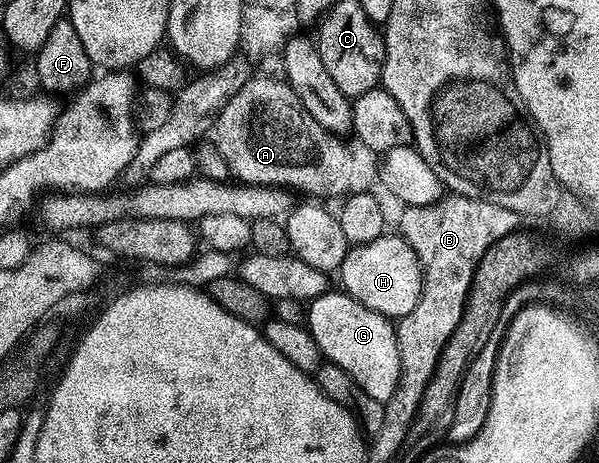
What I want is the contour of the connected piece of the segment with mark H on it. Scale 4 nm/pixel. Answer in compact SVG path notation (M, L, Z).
M385 232L370 244L352 246L342 260L338 277L344 285L341 287L354 300L374 312L385 314L390 320L399 320L410 313L414 304L418 304L424 283L424 271L420 269L414 248L396 232Z

